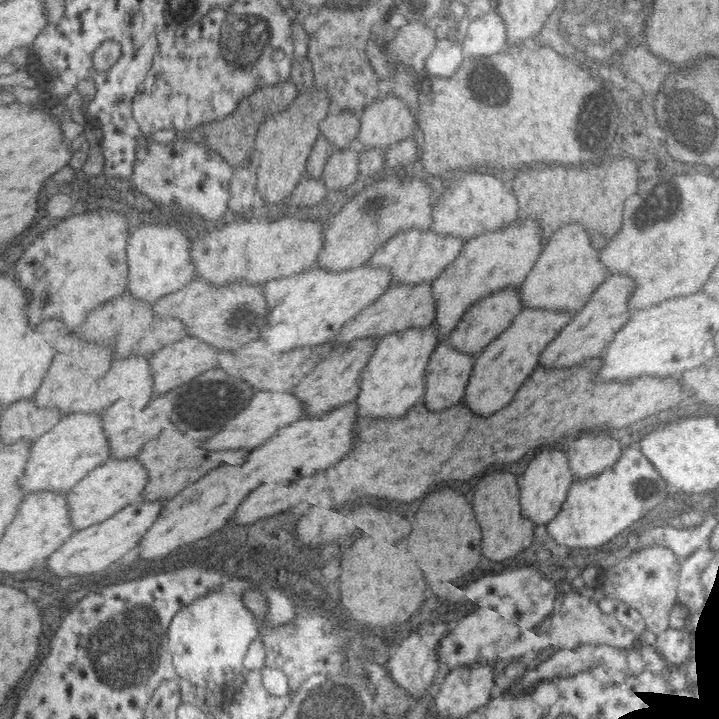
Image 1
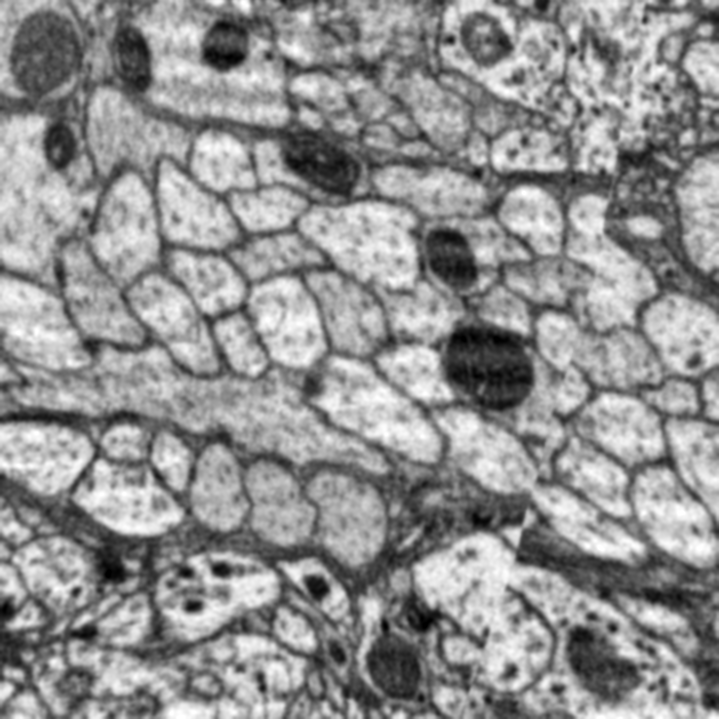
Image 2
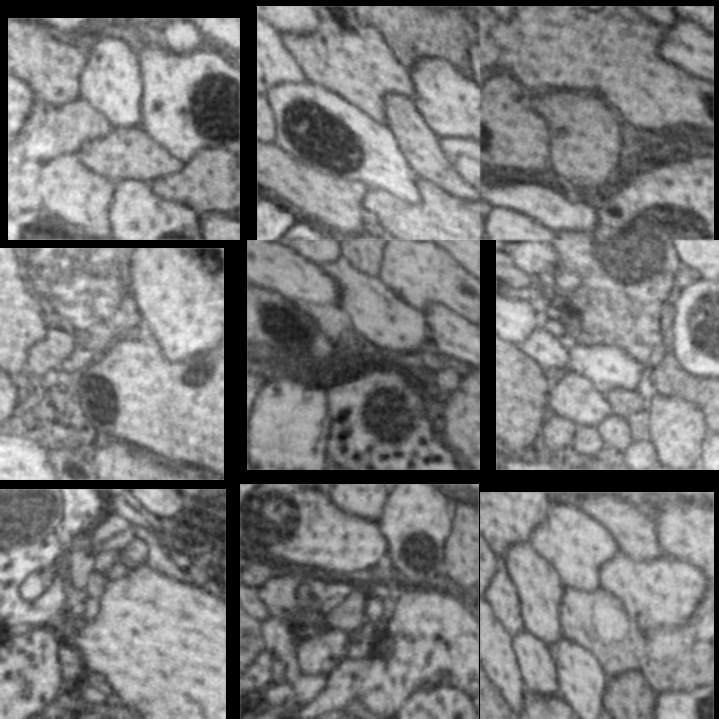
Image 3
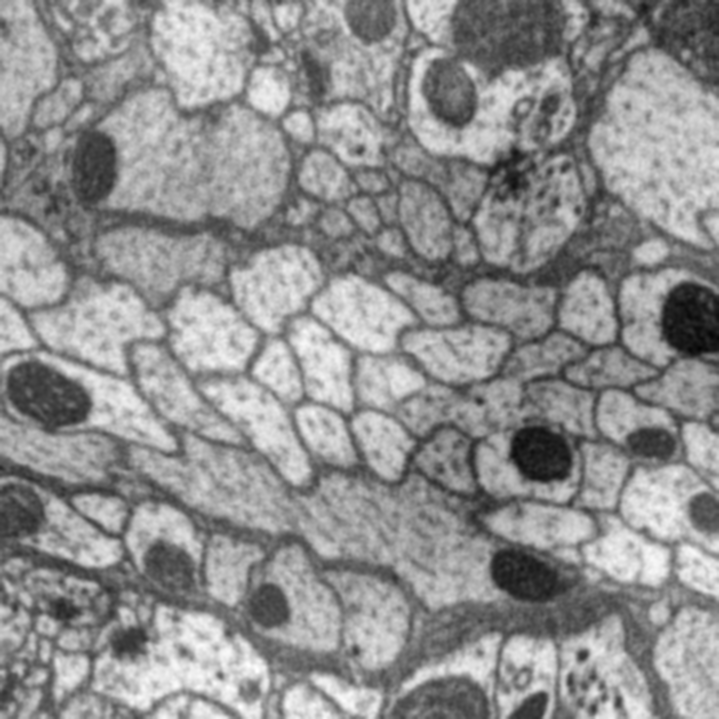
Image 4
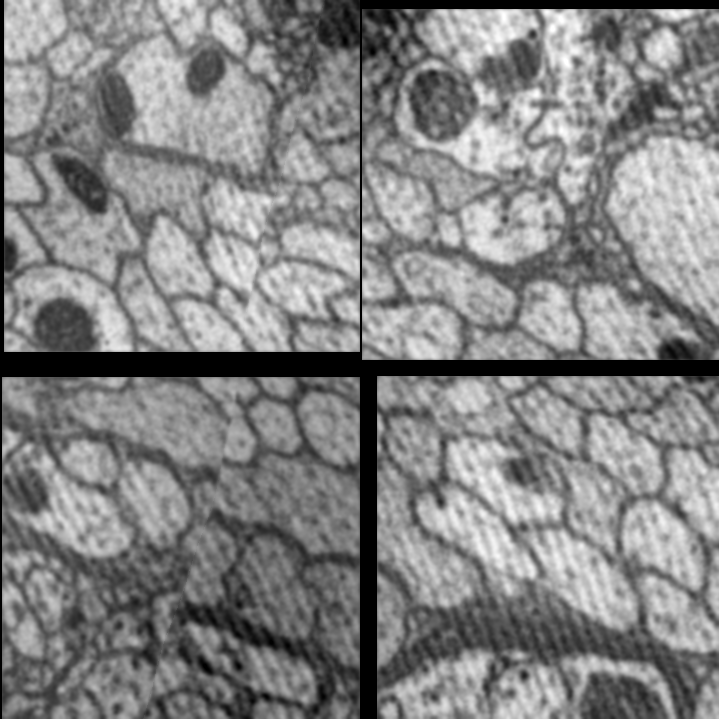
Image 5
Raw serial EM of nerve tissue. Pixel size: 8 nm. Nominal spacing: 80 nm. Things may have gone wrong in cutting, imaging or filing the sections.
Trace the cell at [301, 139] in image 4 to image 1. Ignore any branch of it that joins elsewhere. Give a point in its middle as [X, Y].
[447, 55]

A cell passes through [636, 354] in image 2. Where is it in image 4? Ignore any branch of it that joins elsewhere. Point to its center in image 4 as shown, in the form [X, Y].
[690, 388]

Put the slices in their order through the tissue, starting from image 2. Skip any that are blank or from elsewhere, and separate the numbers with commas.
2, 1, 5, 3, 4

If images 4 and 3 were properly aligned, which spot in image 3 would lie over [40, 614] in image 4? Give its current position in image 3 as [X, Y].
[282, 636]

